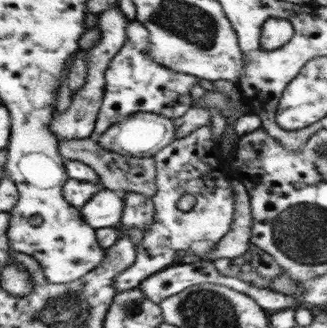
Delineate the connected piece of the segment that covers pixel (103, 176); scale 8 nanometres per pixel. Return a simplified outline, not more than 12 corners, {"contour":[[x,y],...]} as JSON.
{"contour":[[90,137],[61,139],[65,161],[91,167],[110,191],[157,192],[154,158],[121,155]]}

